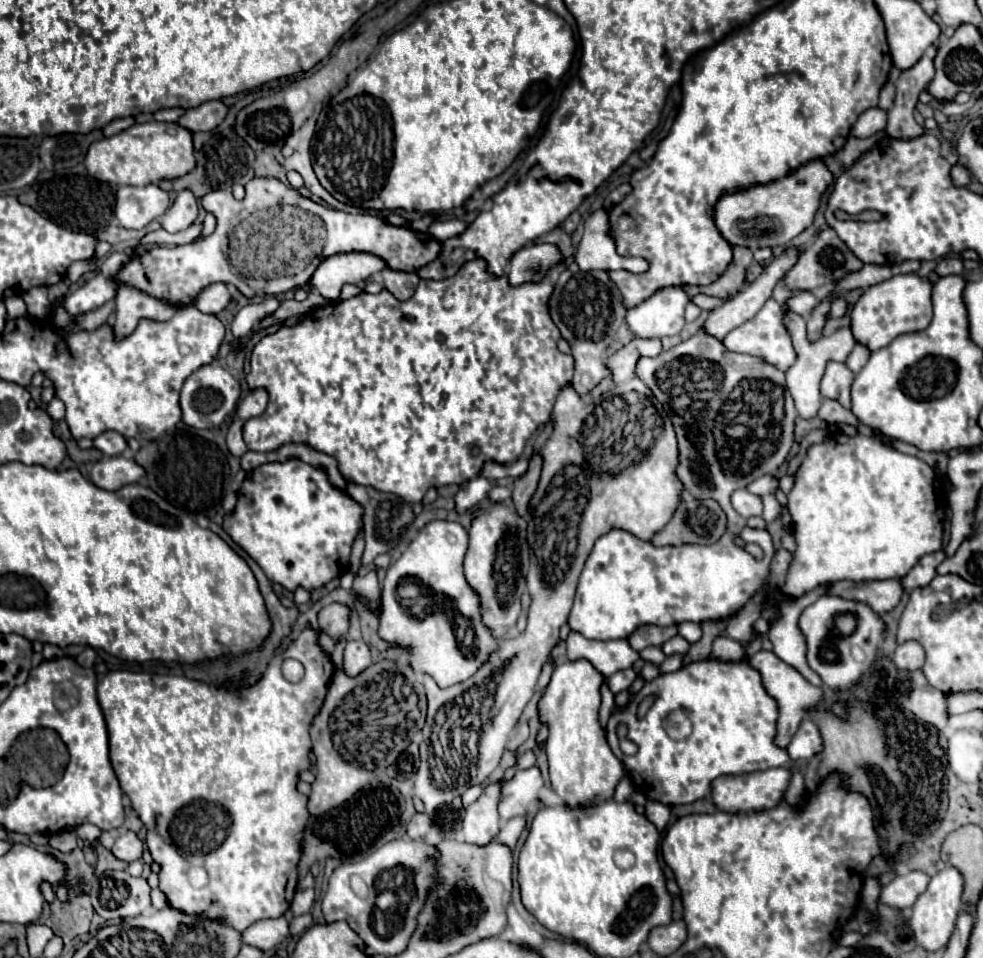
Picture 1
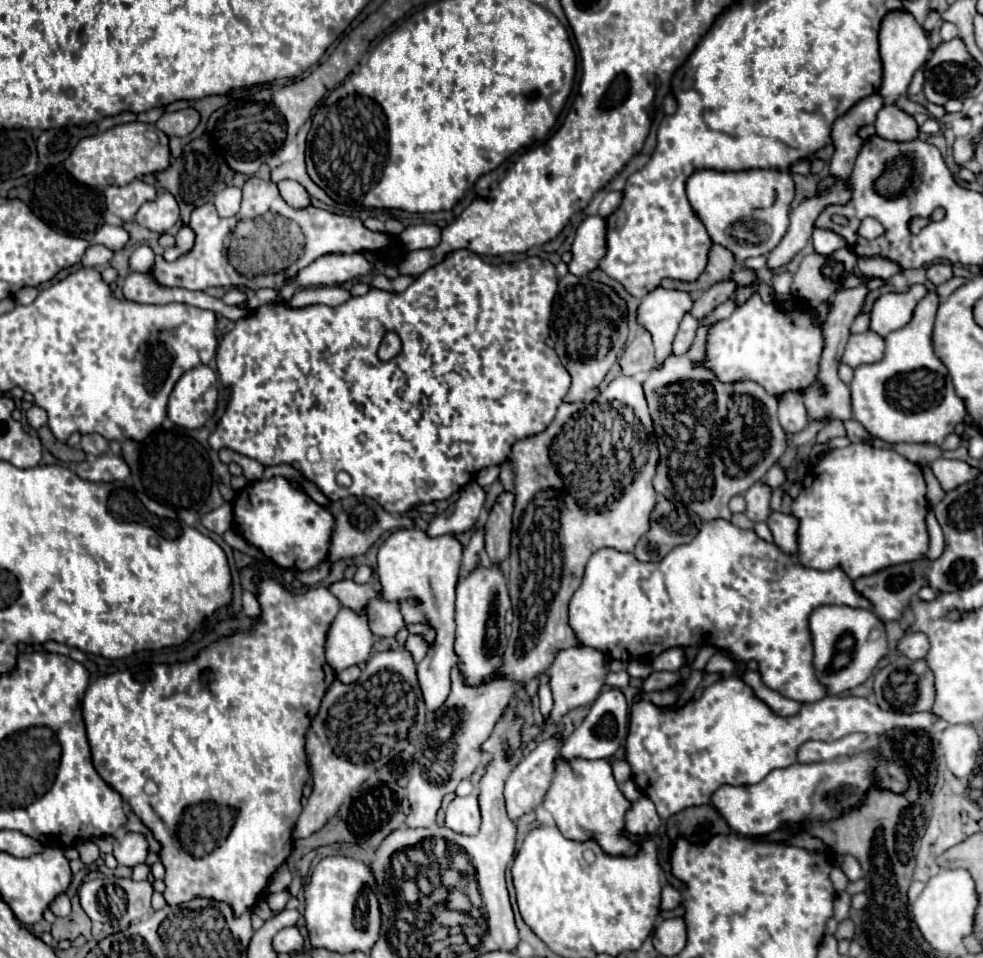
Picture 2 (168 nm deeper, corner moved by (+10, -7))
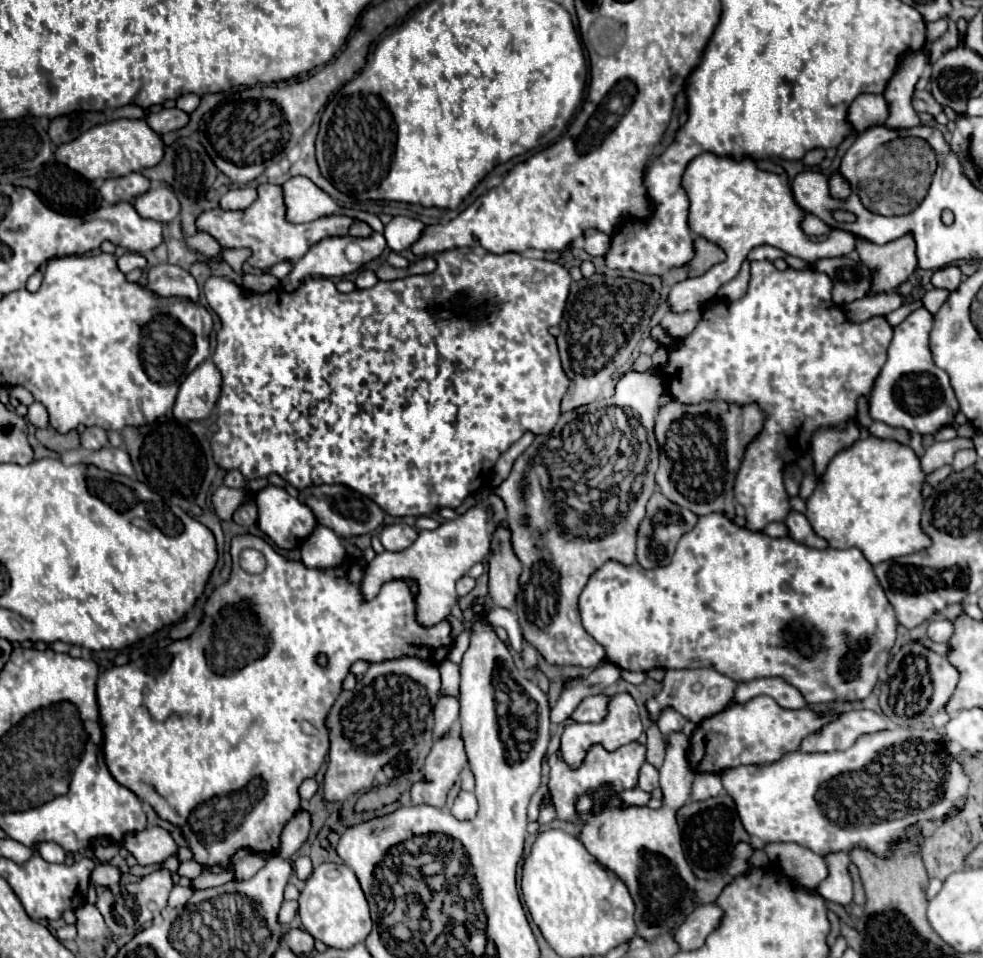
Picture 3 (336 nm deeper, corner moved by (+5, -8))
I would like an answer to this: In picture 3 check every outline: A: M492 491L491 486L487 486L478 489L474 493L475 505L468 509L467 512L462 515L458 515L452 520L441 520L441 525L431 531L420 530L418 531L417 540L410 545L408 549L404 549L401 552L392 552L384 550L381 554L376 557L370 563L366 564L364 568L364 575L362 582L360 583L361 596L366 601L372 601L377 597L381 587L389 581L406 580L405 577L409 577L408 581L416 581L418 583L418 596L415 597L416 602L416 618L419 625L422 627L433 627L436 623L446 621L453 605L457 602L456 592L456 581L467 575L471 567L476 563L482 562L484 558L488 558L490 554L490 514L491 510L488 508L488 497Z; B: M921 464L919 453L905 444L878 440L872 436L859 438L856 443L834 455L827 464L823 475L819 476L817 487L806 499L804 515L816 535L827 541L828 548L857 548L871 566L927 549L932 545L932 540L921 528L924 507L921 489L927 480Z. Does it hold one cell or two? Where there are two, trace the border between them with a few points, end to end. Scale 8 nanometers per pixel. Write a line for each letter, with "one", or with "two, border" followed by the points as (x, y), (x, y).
A: one
B: one

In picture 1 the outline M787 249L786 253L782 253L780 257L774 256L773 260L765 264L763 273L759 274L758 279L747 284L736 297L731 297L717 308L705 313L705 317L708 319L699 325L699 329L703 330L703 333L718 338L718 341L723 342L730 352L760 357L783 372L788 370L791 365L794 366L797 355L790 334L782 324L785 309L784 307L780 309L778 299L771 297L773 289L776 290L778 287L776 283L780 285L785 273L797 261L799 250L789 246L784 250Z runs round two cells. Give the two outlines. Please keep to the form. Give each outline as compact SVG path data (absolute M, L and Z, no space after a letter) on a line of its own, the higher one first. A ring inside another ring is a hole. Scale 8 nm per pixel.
M786 247L786 253L782 253L780 257L774 256L773 260L765 264L765 268L762 274L759 274L758 279L750 284L747 284L736 297L731 297L727 301L721 303L717 308L705 313L705 317L708 317L702 325L699 325L699 329L703 330L703 333L710 334L710 337L718 338L718 341L723 342L727 333L730 333L732 329L736 329L739 325L743 325L749 319L754 317L758 310L764 306L764 303L772 297L773 289L777 289L777 285L780 285L781 279L785 276L785 273L789 271L790 267L797 261L798 252L797 248Z
M776 298L768 299L754 317L726 334L726 337L723 339L723 345L730 352L760 357L766 363L775 365L775 368L785 372L791 365L794 366L797 355L790 334L787 333L785 325L782 324L785 309L784 307L780 309L777 302L778 299Z

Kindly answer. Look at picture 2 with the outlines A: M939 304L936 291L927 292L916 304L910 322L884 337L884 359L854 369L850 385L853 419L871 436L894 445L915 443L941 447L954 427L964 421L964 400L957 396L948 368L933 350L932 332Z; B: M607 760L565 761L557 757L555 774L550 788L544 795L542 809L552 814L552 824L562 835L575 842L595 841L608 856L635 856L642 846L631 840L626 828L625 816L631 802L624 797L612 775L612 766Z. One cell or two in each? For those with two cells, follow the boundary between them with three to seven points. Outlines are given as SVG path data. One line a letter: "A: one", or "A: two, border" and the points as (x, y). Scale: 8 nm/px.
A: one
B: one

